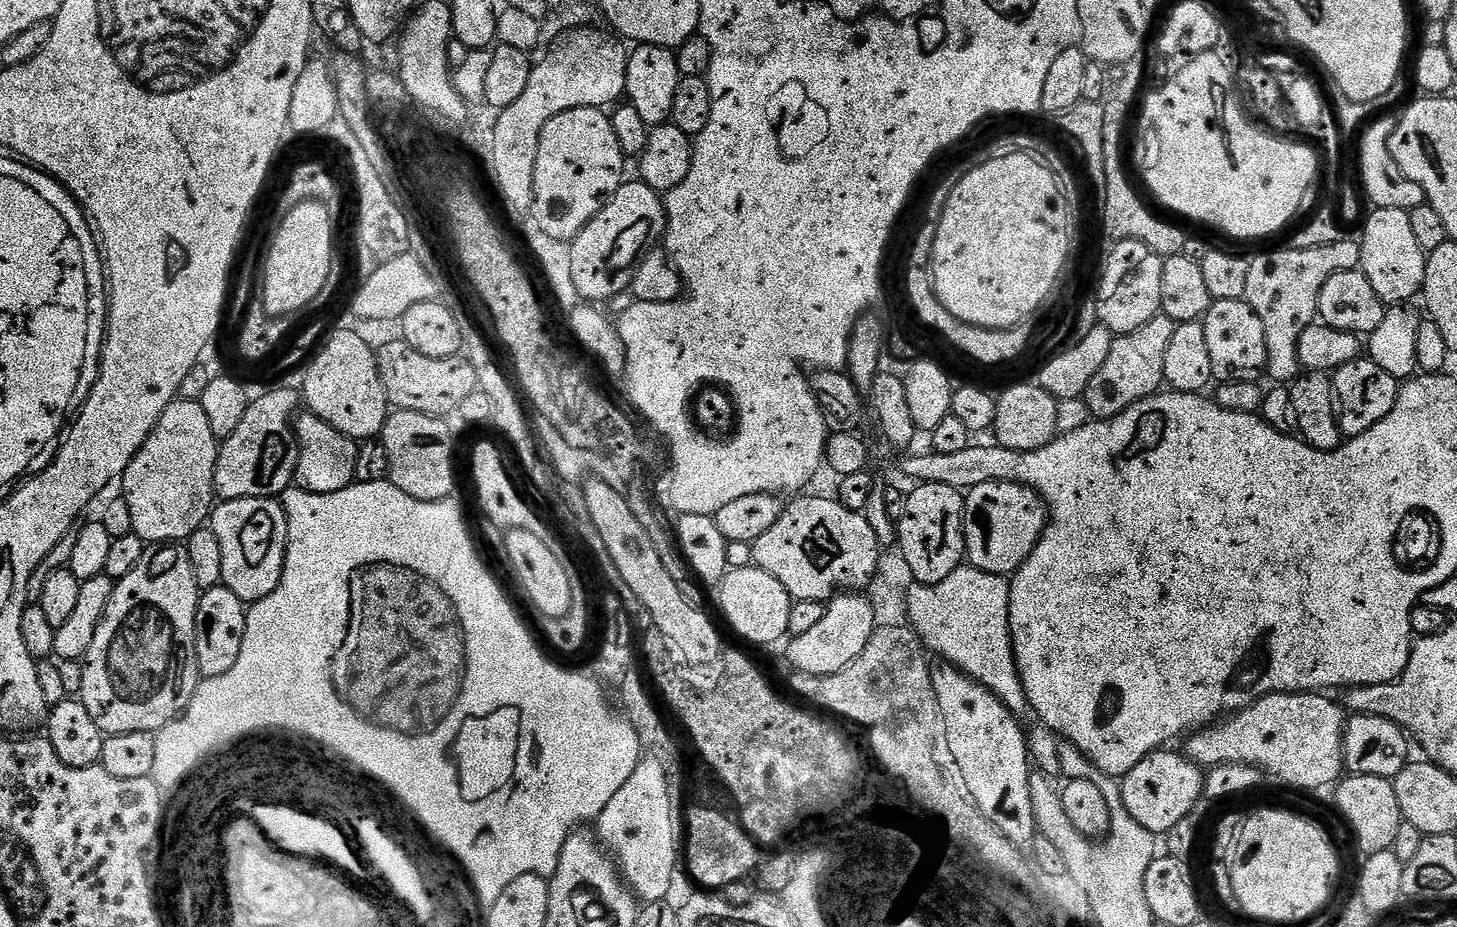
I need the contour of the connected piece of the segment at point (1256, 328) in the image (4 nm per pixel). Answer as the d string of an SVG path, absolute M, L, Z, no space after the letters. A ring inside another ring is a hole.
M1234 298L1213 300L1202 323L1206 330L1206 347L1210 354L1212 379L1216 384L1226 382L1255 384L1265 379L1268 371L1266 326L1262 326L1262 318L1254 314L1247 300L1235 300Z

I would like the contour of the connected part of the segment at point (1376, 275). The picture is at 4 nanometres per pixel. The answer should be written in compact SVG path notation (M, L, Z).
M1377 208L1363 221L1364 237L1359 237L1360 267L1359 271L1374 286L1374 294L1386 306L1406 304L1416 299L1424 291L1426 262L1428 257L1418 246L1417 236L1410 226L1410 211L1407 208Z

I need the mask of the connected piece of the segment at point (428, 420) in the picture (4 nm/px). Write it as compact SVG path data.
M395 409L384 423L380 439L389 451L389 480L410 498L422 502L449 499L455 492L454 438L447 419Z

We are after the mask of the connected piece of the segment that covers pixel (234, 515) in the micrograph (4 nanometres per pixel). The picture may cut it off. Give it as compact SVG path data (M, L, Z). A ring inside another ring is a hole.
M238 498L220 500L210 513L210 527L222 549L222 584L234 590L246 606L274 594L286 562L288 516L279 499Z

